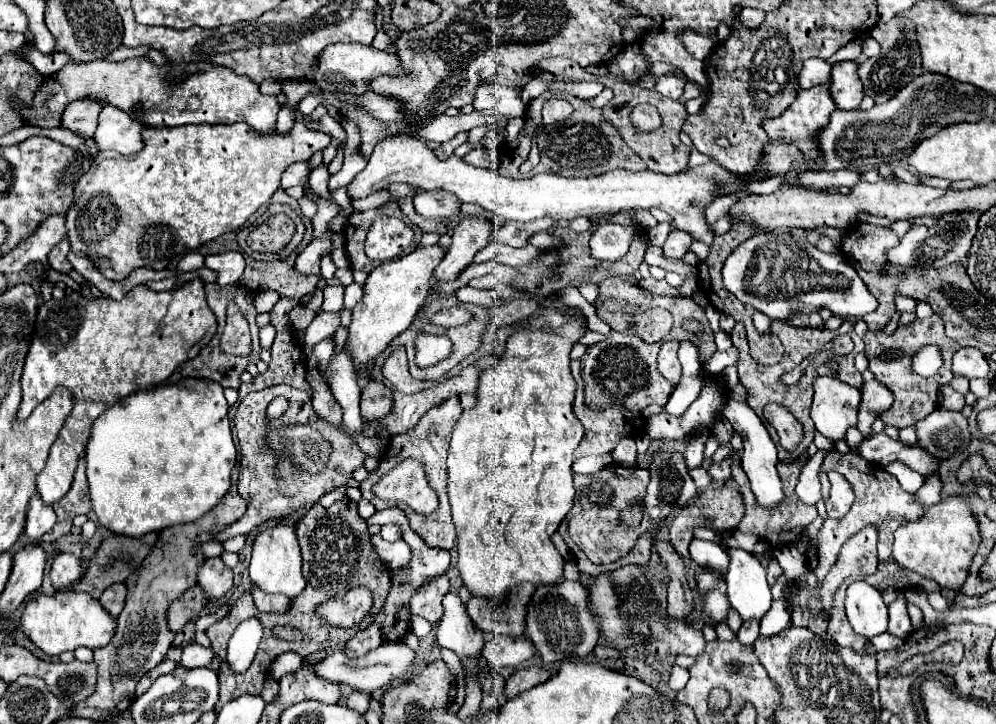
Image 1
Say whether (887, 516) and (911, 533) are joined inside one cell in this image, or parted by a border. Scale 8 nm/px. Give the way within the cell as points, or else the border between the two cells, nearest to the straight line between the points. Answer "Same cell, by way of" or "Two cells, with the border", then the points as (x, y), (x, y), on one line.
Two cells, with the border (927, 507), (926, 513), (922, 516), (921, 520), (903, 525), (903, 527), (898, 528), (894, 532), (893, 561), (917, 573)

